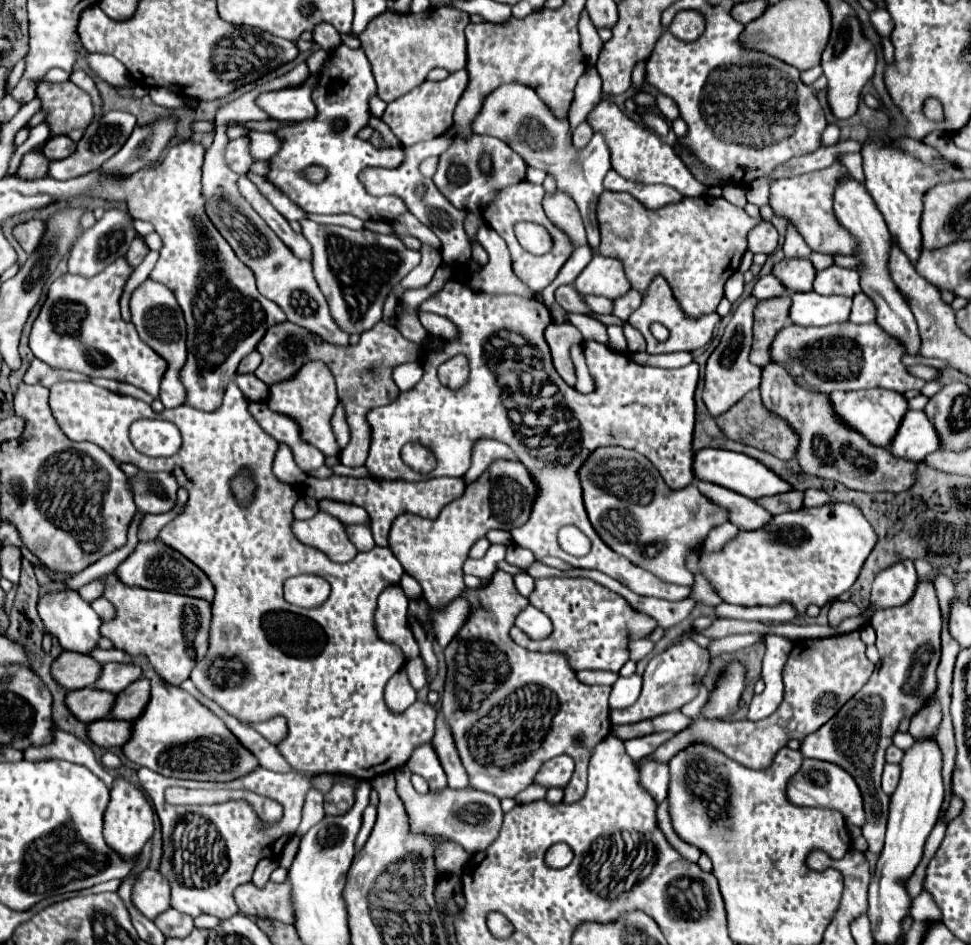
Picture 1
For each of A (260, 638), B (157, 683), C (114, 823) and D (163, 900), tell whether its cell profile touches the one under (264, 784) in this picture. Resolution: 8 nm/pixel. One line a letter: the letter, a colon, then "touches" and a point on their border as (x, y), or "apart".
A: touches (325, 773)
B: touches (160, 773)
C: touches (148, 799)
D: touches (169, 883)

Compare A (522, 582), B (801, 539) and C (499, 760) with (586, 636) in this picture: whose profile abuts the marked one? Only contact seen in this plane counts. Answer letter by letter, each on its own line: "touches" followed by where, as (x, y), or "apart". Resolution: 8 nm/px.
A: touches (533, 589)
B: apart
C: touches (540, 652)

